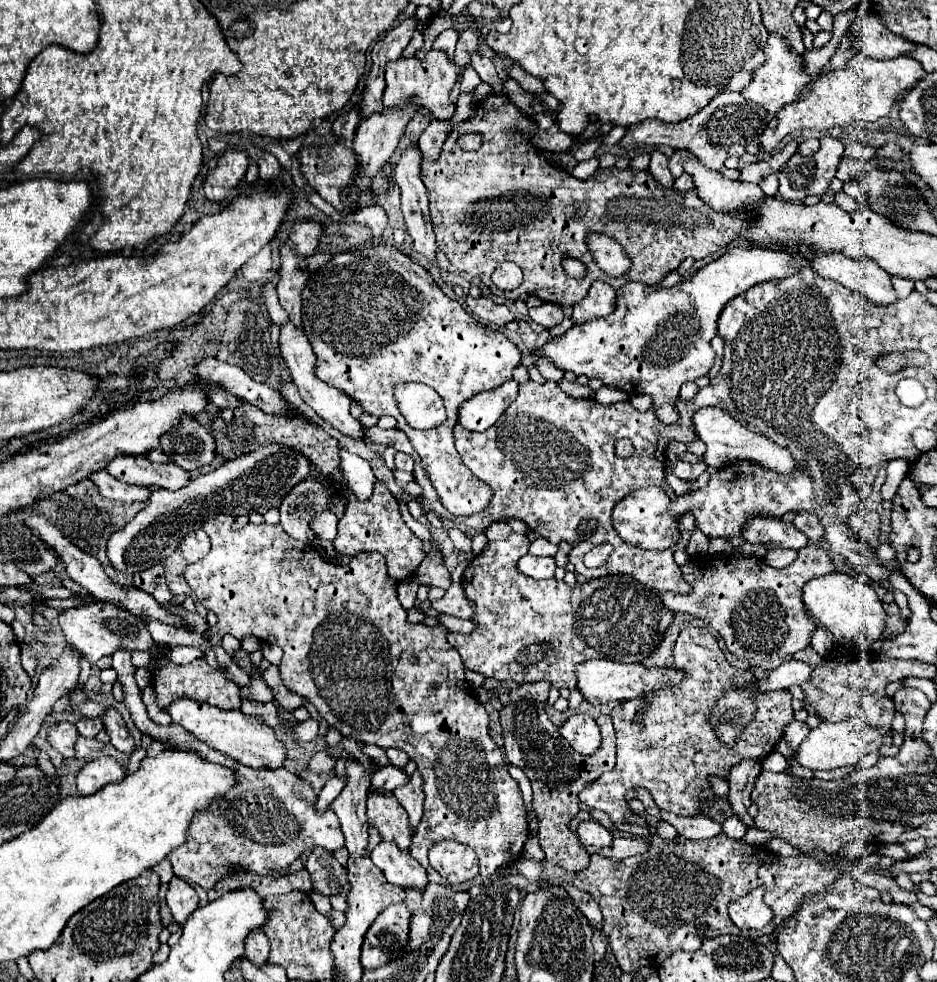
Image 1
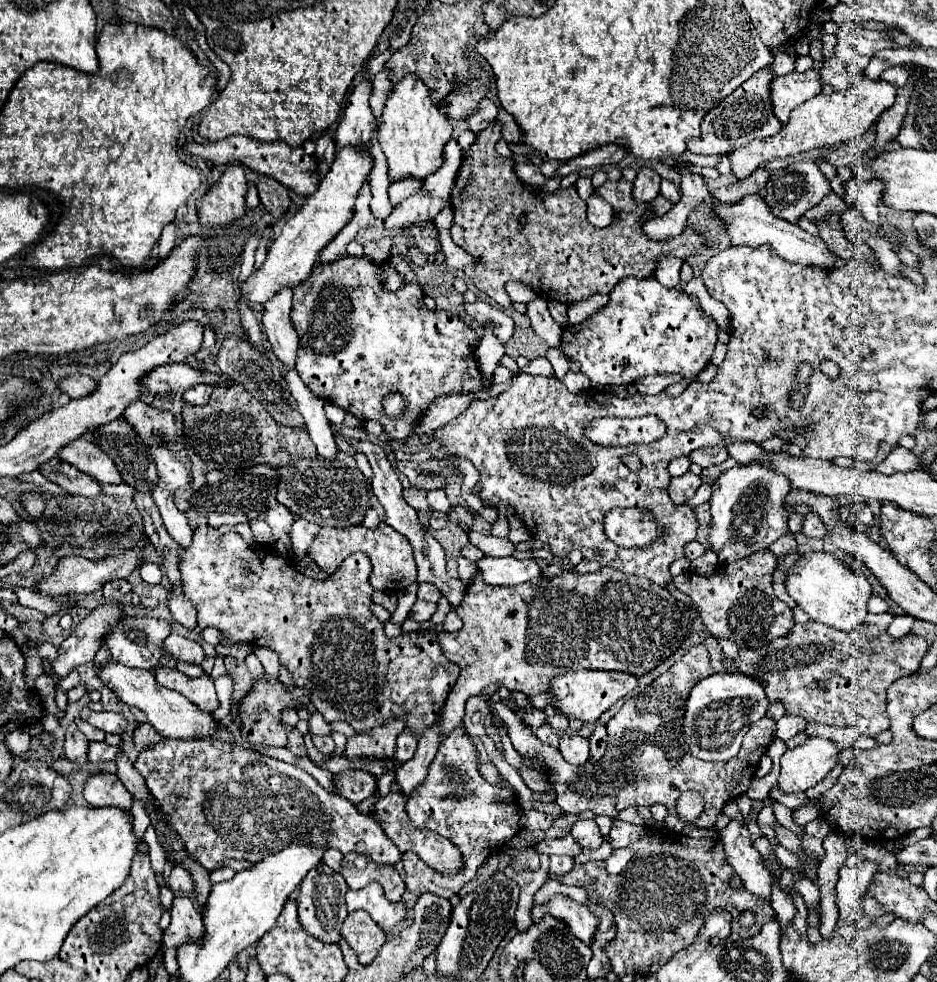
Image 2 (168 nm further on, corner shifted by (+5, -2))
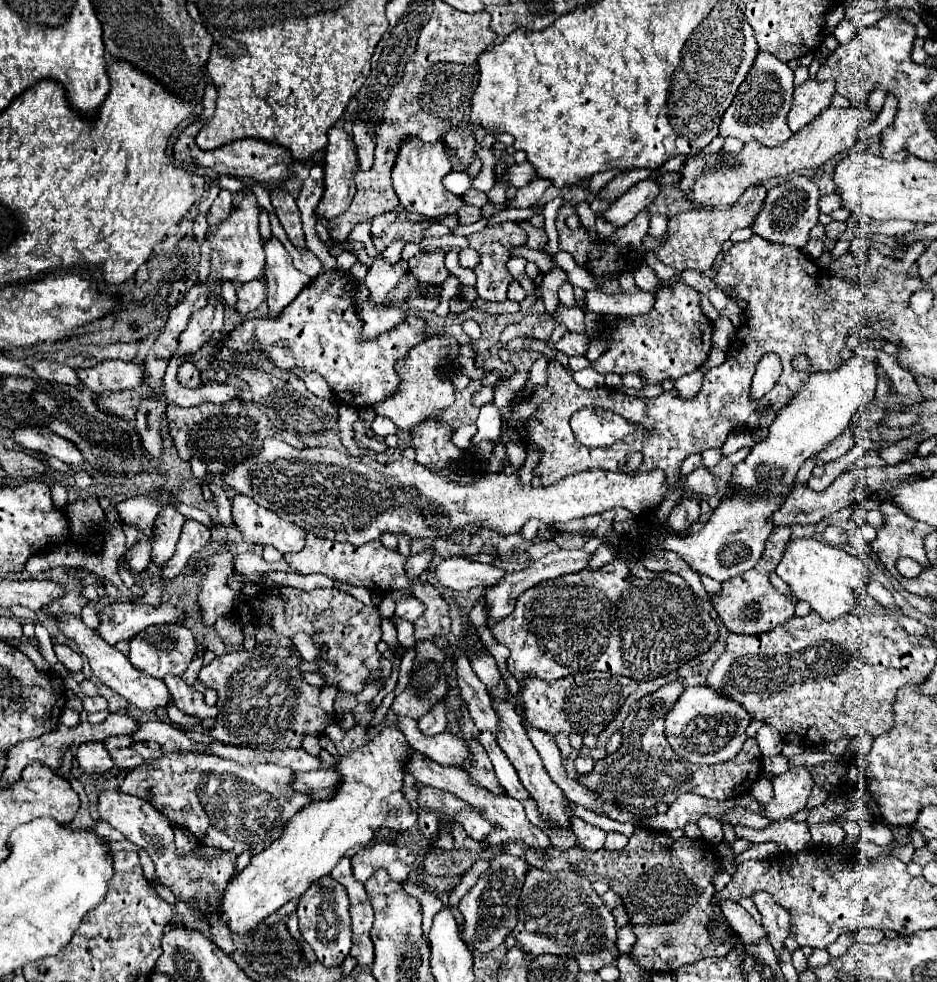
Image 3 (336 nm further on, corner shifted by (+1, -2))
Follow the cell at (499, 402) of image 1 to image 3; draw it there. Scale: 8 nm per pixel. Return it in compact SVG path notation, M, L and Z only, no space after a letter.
M431 334L429 340L421 342L409 352L409 358L397 366L401 374L401 386L393 398L387 398L383 402L377 402L373 408L377 414L391 418L403 432L411 432L413 426L419 422L425 422L425 418L433 418L437 412L447 410L455 404L455 388L449 380L441 380L437 376L437 364L441 358L447 358L447 354L457 356L459 344L445 334Z

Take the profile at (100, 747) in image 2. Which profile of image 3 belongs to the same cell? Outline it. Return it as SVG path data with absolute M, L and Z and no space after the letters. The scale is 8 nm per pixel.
M117 748L117 750L113 750L111 752L111 758L113 758L113 764L117 766L117 768L127 768L127 770L131 770L131 768L135 768L135 766L141 766L145 760L143 760L143 756L139 756L137 752L133 752L133 750L127 750L127 748Z

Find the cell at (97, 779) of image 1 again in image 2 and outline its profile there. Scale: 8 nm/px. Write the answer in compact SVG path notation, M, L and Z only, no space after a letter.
M95 774L85 782L83 788L85 800L93 808L121 808L125 812L133 806L133 796L127 792L127 788L121 784L121 780L115 774Z

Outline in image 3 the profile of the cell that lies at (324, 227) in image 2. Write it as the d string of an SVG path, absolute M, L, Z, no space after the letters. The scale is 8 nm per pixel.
M259 278L259 280L253 280L253 282L245 282L239 286L237 290L237 310L241 314L249 314L253 310L257 310L261 306L261 302L265 300L265 294L267 294L267 278Z

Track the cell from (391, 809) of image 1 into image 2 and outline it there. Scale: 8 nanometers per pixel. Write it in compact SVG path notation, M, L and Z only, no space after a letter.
M391 792L391 796L387 796L387 798L383 798L383 800L379 800L375 804L377 822L379 822L381 828L385 828L385 834L393 840L393 844L397 844L397 848L401 852L409 852L409 850L417 852L419 858L423 862L427 862L427 866L431 866L431 868L435 868L435 870L439 870L443 874L453 874L457 868L461 868L463 866L461 852L447 838L439 836L437 832L433 832L433 830L421 832L419 828L415 828L413 822L409 820L407 812L405 812L405 802L407 802L407 798L401 792Z

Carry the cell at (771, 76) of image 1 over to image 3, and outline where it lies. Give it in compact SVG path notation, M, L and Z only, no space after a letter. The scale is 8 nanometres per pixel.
M809 78L807 82L795 86L793 90L793 106L787 114L787 124L793 132L801 130L809 124L821 110L831 104L831 96L835 94L835 82L825 80L819 82L817 78Z

